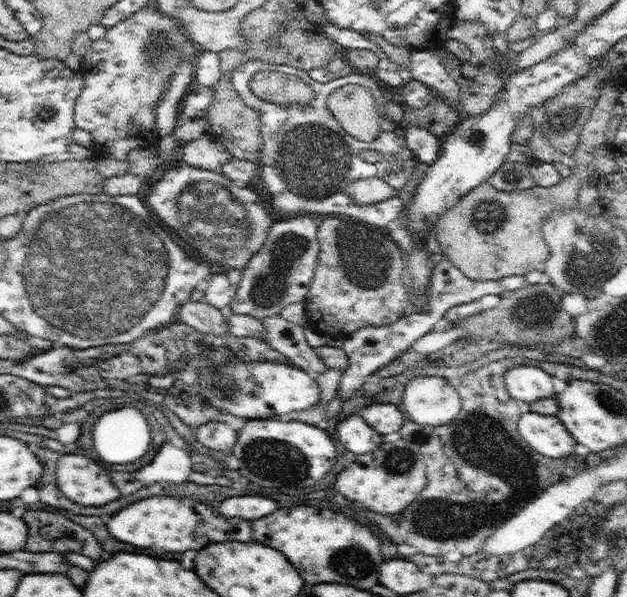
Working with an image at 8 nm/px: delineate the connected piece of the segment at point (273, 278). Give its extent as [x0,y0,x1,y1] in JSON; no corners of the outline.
[230,215,319,319]

